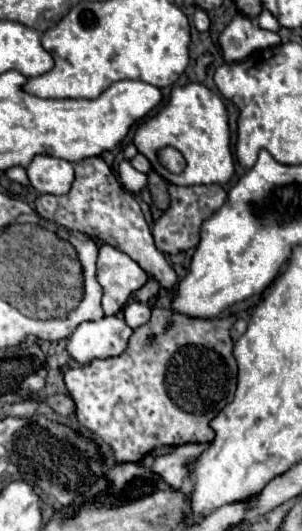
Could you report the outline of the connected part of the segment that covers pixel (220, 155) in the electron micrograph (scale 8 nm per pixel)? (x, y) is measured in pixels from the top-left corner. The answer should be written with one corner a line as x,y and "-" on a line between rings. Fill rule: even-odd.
187,84
181,88
173,88
169,102
165,108
143,122
133,138
137,150
147,156
153,170
159,172
167,182
177,186
195,186
195,184
221,184
225,186
235,172
233,154
229,148
229,124
227,124
227,110
221,98
205,88
203,84
-
161,148
175,148
183,154
187,166
181,174
171,174
159,160
157,152

